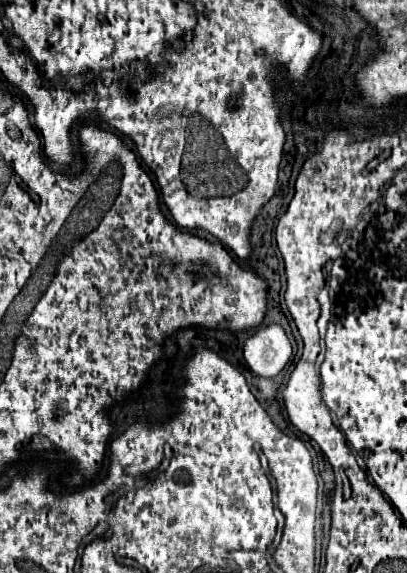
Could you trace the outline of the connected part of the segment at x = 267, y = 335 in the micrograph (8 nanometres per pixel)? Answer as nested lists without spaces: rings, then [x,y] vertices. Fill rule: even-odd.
[[[281,325],[259,329],[245,341],[245,361],[249,369],[261,377],[277,377],[291,357],[291,343]]]

